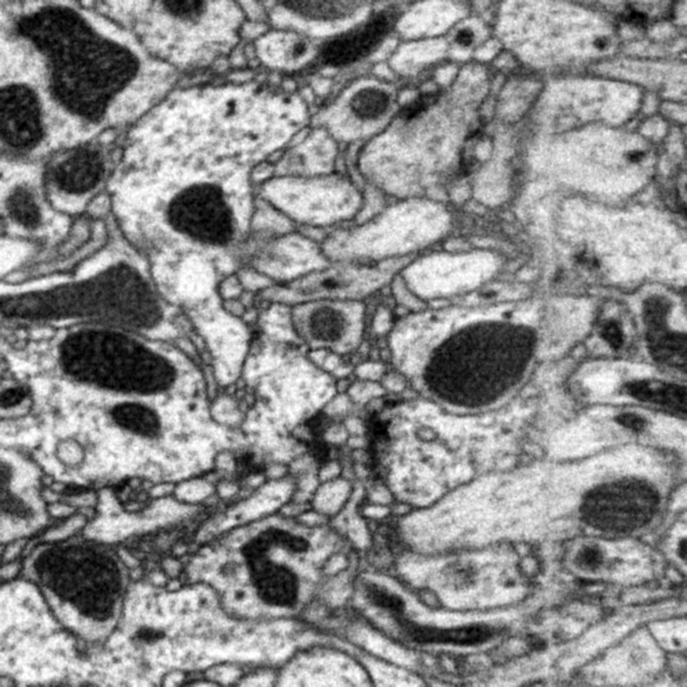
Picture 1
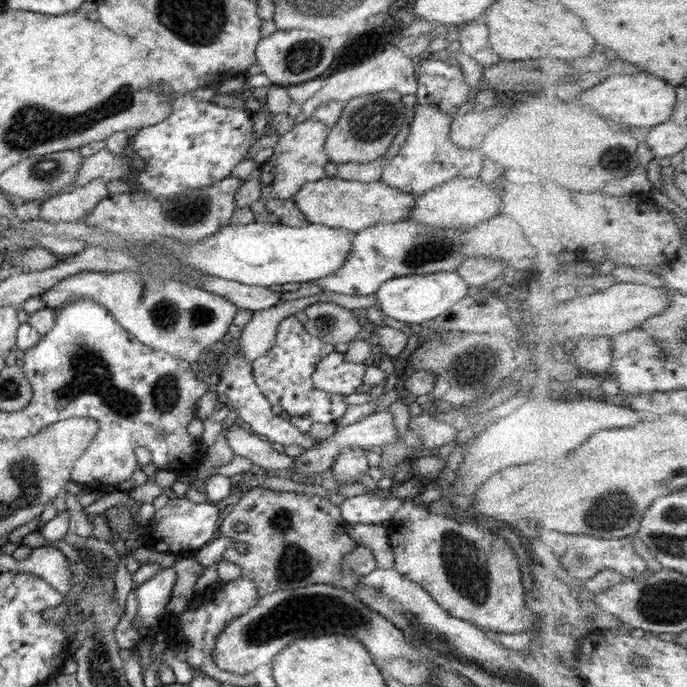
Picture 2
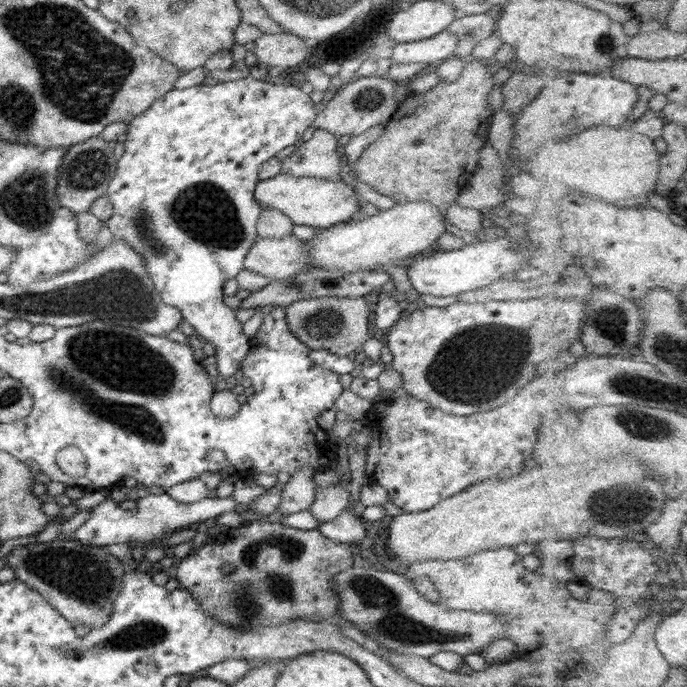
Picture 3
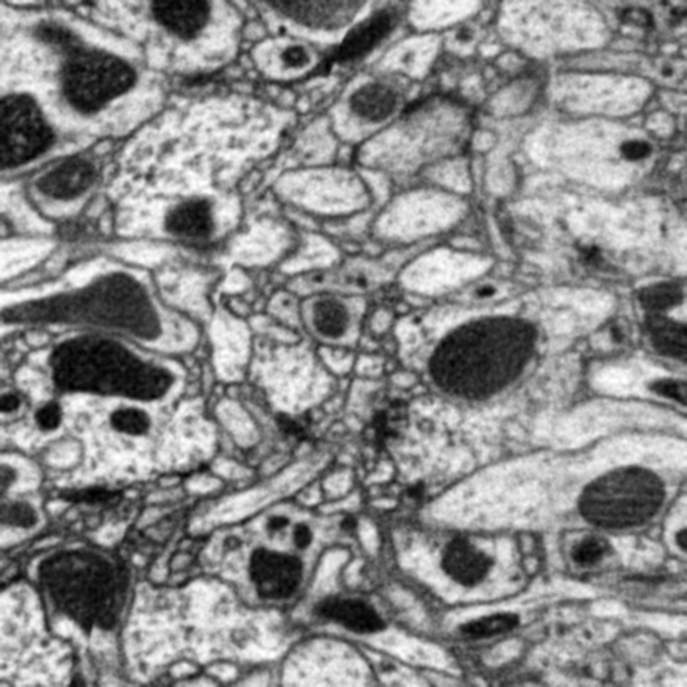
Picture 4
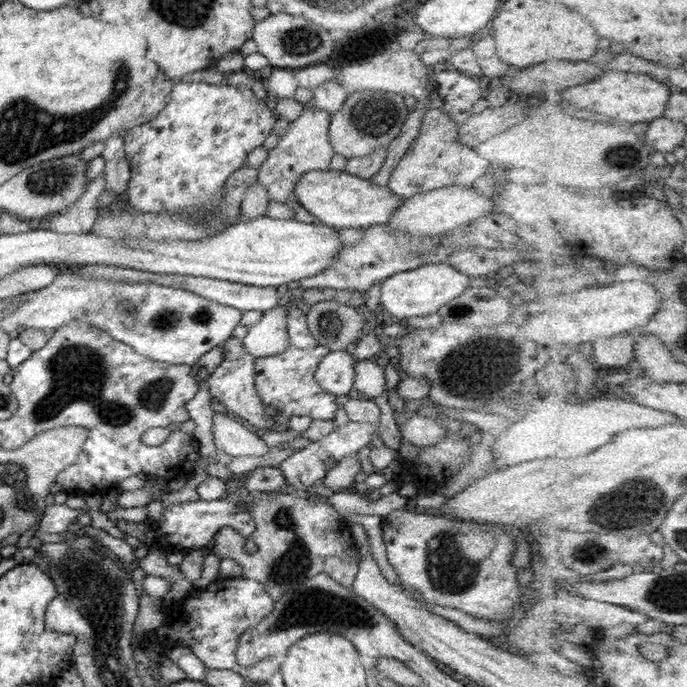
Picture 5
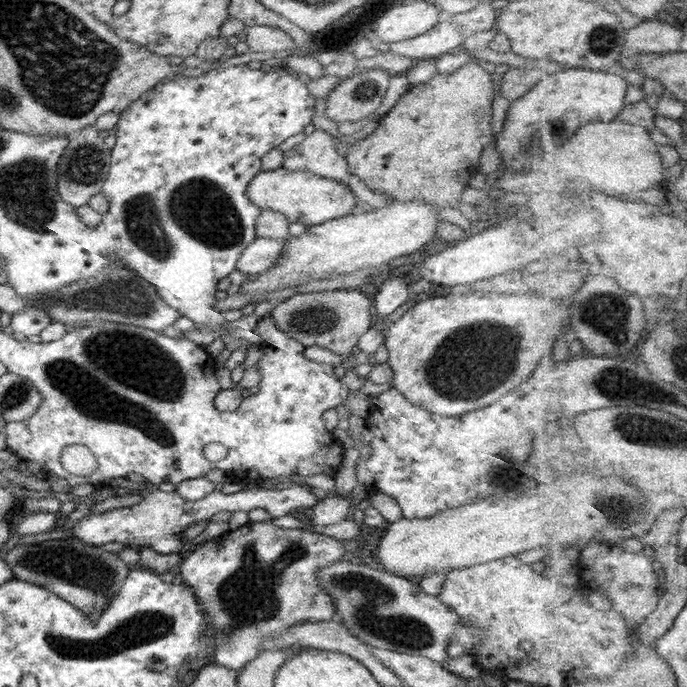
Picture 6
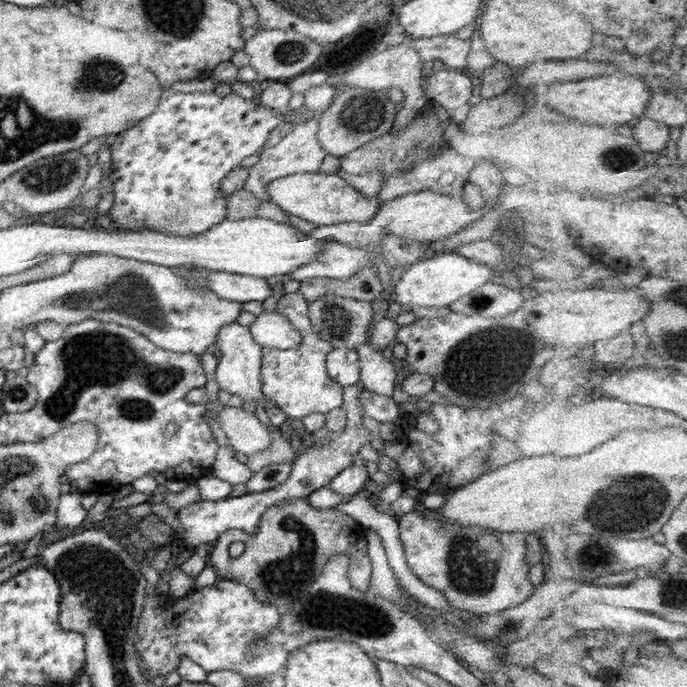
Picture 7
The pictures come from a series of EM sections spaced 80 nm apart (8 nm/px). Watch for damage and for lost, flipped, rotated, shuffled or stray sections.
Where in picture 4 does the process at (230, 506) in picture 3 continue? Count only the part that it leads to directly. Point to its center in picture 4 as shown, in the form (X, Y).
(113, 532)

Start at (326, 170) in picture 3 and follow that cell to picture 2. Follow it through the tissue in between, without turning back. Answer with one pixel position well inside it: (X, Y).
(299, 157)

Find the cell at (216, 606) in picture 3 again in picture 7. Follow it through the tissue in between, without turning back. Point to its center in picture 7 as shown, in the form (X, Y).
(286, 554)

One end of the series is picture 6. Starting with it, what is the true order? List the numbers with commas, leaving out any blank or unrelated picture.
6, 3, 1, 4, 7, 5, 2

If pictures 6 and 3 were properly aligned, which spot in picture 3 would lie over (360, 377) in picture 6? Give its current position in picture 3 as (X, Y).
(367, 381)

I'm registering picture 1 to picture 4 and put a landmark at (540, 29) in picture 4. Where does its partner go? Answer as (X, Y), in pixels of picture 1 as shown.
(537, 36)

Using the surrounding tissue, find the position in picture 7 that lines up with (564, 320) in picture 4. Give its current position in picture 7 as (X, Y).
(570, 326)

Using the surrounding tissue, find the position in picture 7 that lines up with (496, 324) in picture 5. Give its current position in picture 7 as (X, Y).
(506, 322)

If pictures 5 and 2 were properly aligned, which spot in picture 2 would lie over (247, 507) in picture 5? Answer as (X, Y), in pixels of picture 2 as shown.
(247, 508)

